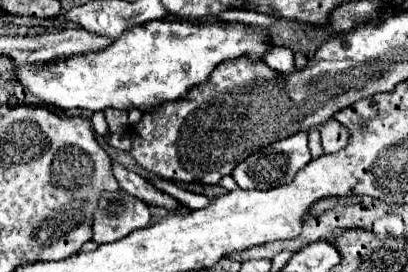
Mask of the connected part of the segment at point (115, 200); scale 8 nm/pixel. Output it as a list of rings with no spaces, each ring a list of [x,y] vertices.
[[[103,192],[93,214],[93,242],[107,244],[151,224],[149,204],[123,192]]]

